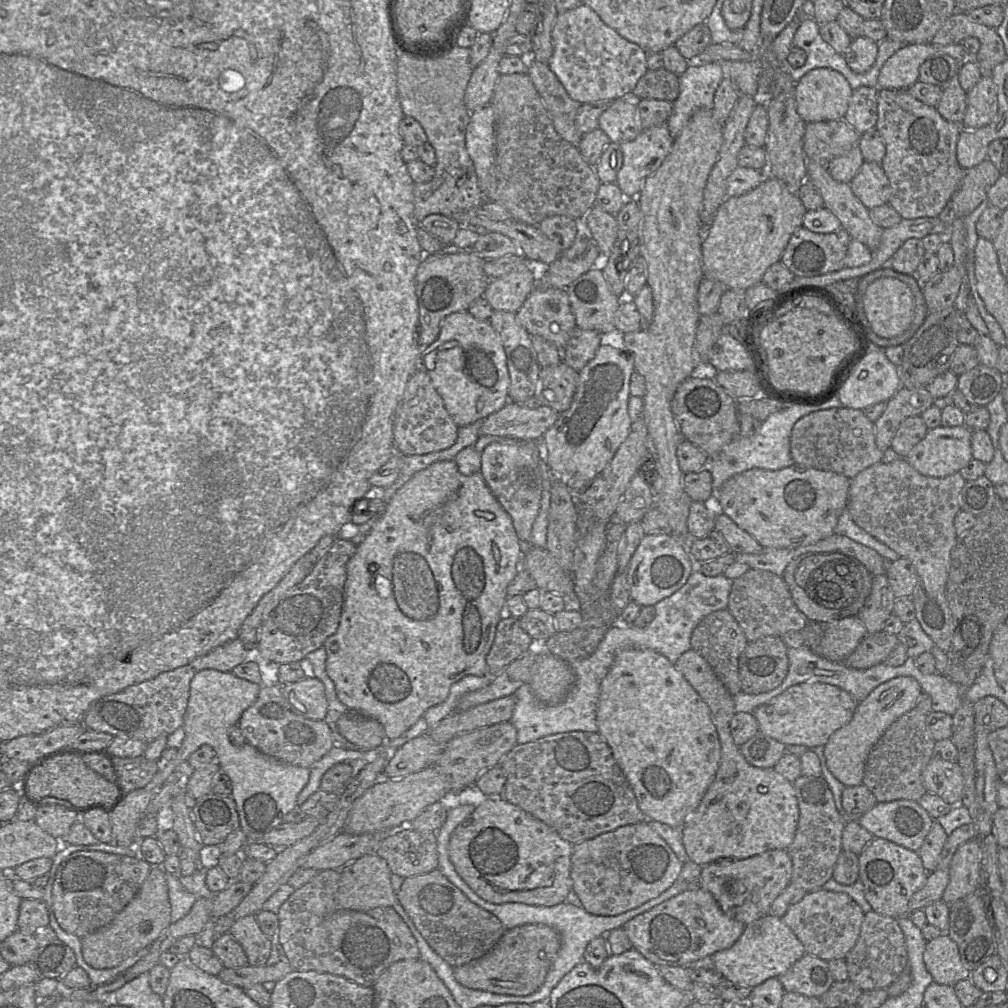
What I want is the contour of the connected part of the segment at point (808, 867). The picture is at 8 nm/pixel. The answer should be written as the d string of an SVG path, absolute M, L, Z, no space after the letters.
M801 775L792 784L798 800L799 819L794 840L786 849L792 860L791 882L810 892L823 889L823 885L832 878L837 858L843 850L842 832L846 823L838 812L832 791L822 775Z

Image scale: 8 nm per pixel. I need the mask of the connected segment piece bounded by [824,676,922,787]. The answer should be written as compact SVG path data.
M900 676L880 684L859 702L851 720L835 731L824 745L826 764L833 776L845 787L862 784L864 765L872 747L894 721L916 707L921 693L914 678Z

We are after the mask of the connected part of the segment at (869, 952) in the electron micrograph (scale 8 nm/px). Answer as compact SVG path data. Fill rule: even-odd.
M872 910L864 915L858 940L844 958L848 980L862 991L887 989L907 966L905 937L897 919Z

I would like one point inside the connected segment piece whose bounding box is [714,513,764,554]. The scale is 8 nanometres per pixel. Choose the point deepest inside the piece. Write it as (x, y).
(739, 541)

